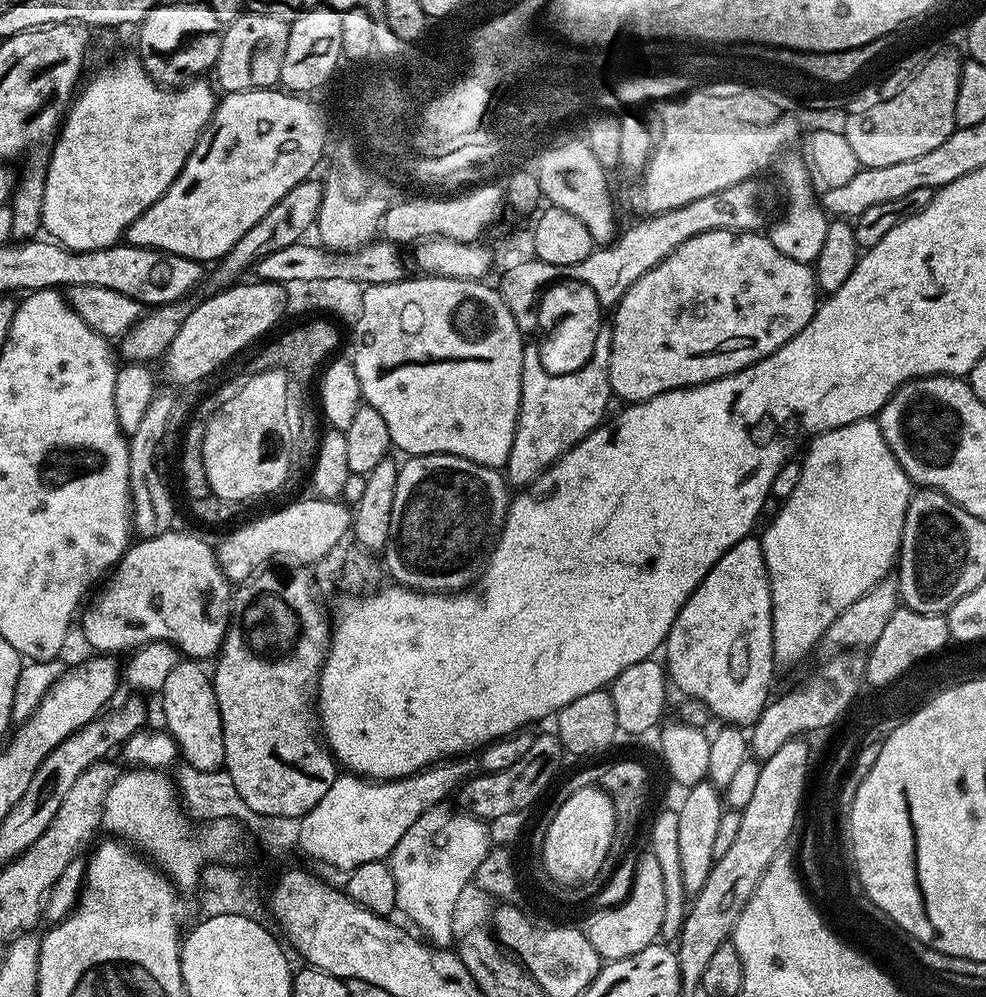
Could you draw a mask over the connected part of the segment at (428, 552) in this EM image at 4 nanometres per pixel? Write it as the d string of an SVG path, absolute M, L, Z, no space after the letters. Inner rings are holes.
M430 454L429 456L408 456L405 464L399 465L398 486L394 486L394 510L390 514L390 534L382 549L382 563L387 575L392 575L397 585L410 588L413 592L430 592L433 594L451 594L461 591L473 583L481 575L486 557L496 539L500 535L500 527L504 524L504 516L508 513L510 488L505 477L497 469L487 468L478 462L470 462L466 458L458 458L450 454Z

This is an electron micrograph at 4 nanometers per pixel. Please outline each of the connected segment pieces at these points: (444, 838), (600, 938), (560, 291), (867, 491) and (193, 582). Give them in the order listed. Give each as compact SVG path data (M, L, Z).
M444 806L430 808L422 818L413 820L410 830L402 834L398 846L394 846L386 860L394 874L397 909L404 911L421 928L421 933L428 932L427 939L436 946L453 943L451 919L458 894L464 886L473 883L482 858L486 858L494 844L488 837L489 825L485 821L464 810L447 812L446 809Z
M652 851L644 852L644 857L636 864L632 872L632 889L621 904L613 908L604 908L596 912L588 920L586 935L590 946L599 954L601 961L630 958L630 954L638 954L638 950L646 950L646 946L657 943L661 939L662 909L666 906L666 894L662 883L662 869L658 867L658 858Z
M560 281L545 289L537 308L537 325L542 332L547 332L538 356L542 372L547 376L557 376L581 369L593 356L598 334L604 327L602 315L604 309L600 300L585 284Z
M875 419L855 420L846 426L838 426L829 432L823 432L820 436L811 437L807 445L808 453L802 456L802 478L798 478L798 486L794 486L794 494L779 505L780 513L772 520L772 525L762 535L764 546L764 561L768 567L768 581L770 582L770 594L772 595L772 658L777 665L796 664L812 647L823 641L825 630L850 606L850 602L858 602L866 590L870 590L879 580L885 579L888 572L893 571L898 560L900 550L900 535L906 518L908 503L914 495L914 485L909 480L902 466L894 458L890 446L882 438L882 430Z
M169 530L158 534L140 538L125 552L119 564L111 573L108 585L100 596L100 601L84 616L84 640L92 650L104 650L108 640L116 648L124 644L124 628L114 621L108 620L103 624L100 616L136 616L136 636L140 642L150 640L170 640L185 657L195 658L197 661L207 661L219 653L224 644L224 636L228 633L232 602L229 596L230 582L224 577L219 567L211 566L210 552L204 549L204 544L196 536L175 536L175 531Z

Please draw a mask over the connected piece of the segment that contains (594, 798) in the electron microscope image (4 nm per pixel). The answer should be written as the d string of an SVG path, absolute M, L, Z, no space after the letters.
M593 786L571 794L557 812L551 815L552 821L546 832L540 856L544 863L545 874L556 884L579 886L590 882L601 869L602 862L606 858L606 850L614 848L618 838L615 834L618 825L616 803L603 787Z

